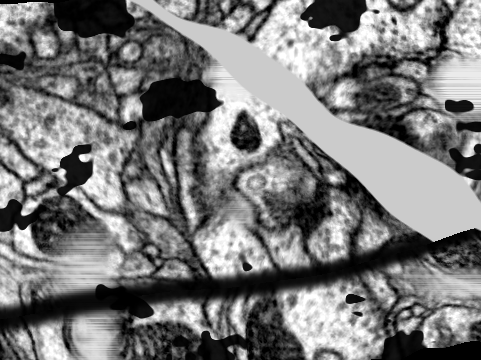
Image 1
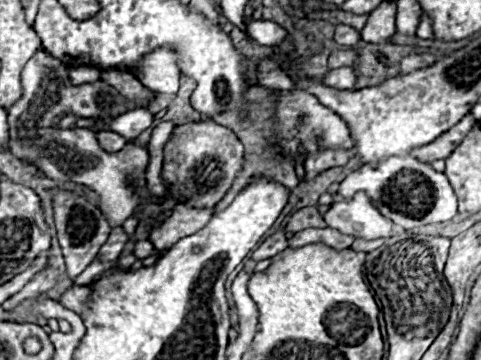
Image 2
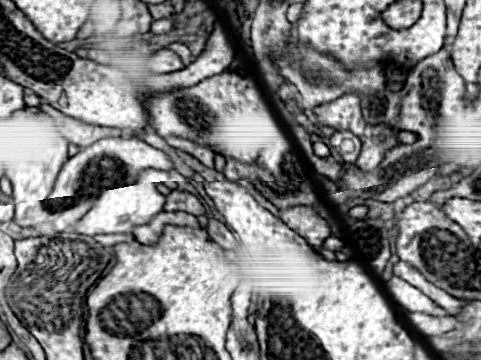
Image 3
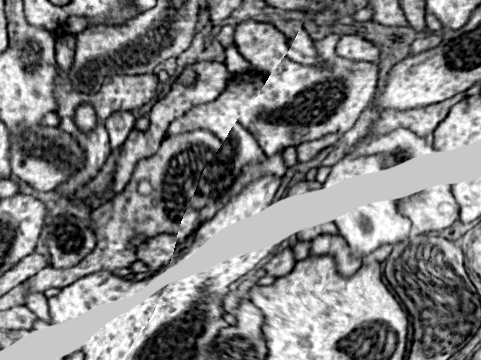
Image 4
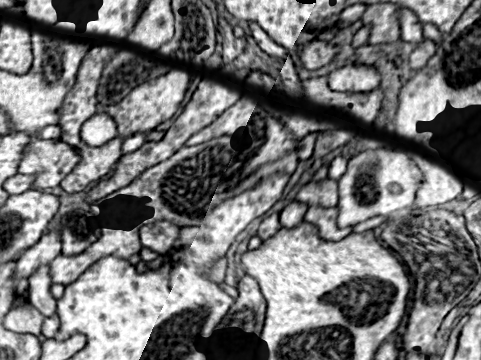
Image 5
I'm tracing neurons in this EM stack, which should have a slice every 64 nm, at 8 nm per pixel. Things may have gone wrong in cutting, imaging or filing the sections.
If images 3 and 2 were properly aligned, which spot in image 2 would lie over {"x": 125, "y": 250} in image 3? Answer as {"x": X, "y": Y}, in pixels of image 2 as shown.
{"x": 355, "y": 260}

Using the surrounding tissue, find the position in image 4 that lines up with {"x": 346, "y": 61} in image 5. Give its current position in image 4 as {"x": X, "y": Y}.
{"x": 356, "y": 27}

